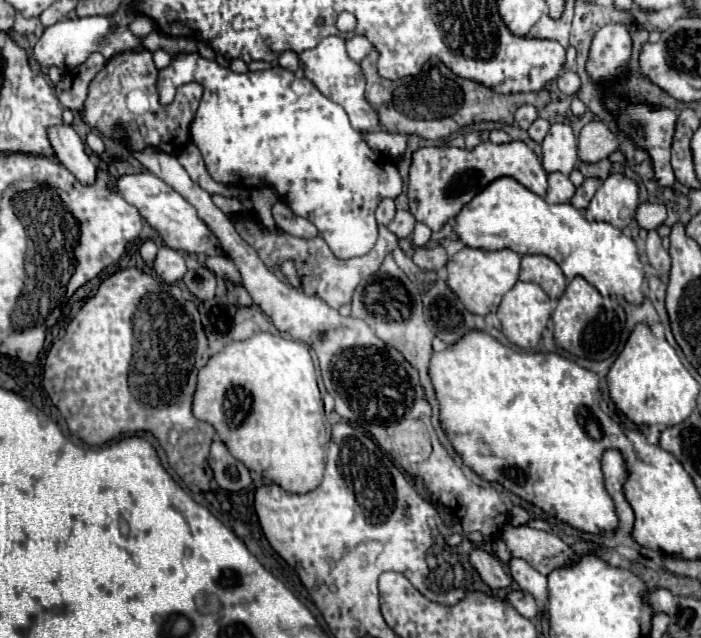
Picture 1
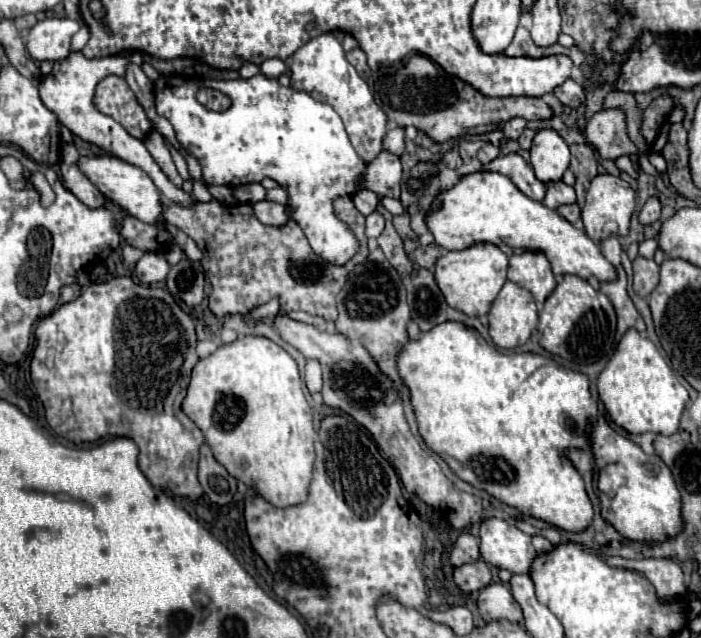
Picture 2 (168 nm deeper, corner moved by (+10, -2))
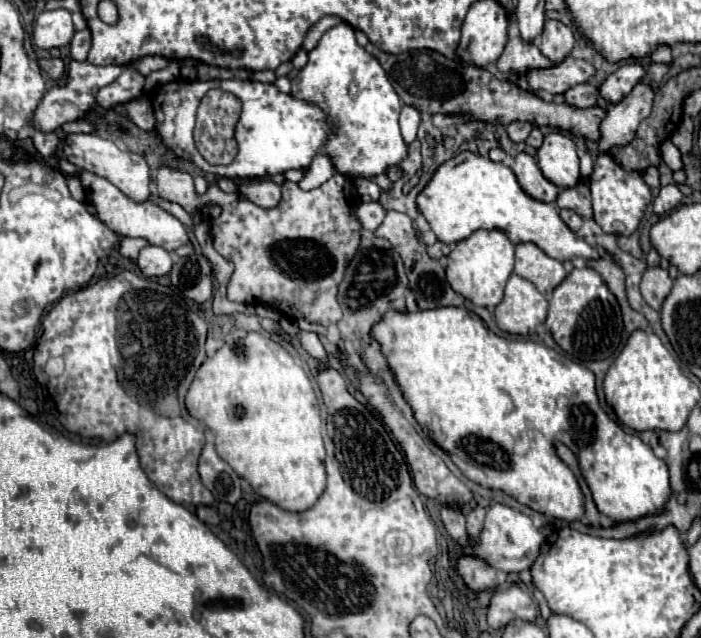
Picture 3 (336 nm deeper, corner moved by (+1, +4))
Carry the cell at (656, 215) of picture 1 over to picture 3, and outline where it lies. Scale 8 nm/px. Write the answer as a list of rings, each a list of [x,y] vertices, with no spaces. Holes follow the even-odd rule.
[[[669,184],[669,186],[661,186],[661,190],[659,190],[659,196],[655,198],[655,202],[653,202],[653,212],[655,214],[667,214],[667,212],[671,212],[679,202],[681,202],[681,198],[683,198],[683,194],[679,192],[679,188],[675,186],[675,184]]]

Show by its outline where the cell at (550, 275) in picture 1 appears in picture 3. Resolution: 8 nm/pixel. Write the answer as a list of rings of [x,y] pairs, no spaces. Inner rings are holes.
[[[517,244],[515,274],[533,282],[541,294],[549,296],[561,284],[567,272],[559,260],[549,258],[539,246]]]

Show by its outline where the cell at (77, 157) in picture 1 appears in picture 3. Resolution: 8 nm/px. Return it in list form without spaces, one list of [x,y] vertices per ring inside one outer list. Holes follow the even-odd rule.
[[[81,172],[81,184],[87,190],[87,202],[93,206],[95,214],[99,216],[99,220],[103,220],[111,230],[115,230],[119,236],[131,236],[131,238],[145,238],[149,244],[167,248],[169,252],[187,244],[189,242],[189,234],[183,228],[183,224],[171,216],[167,210],[163,210],[161,206],[153,204],[153,202],[133,202],[129,200],[117,186],[113,186],[109,180],[99,178],[95,174],[89,172]]]

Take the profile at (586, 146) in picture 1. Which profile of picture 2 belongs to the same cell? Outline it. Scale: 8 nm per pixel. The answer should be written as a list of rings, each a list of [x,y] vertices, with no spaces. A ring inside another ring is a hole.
[[[608,108],[596,112],[584,130],[586,142],[604,160],[630,156],[636,148],[626,130],[626,114],[622,108]]]

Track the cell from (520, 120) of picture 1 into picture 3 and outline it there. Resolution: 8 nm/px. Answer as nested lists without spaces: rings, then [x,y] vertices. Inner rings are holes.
[[[511,122],[507,126],[507,132],[509,132],[509,138],[513,142],[525,142],[525,138],[529,136],[529,132],[533,130],[533,126],[529,122]]]

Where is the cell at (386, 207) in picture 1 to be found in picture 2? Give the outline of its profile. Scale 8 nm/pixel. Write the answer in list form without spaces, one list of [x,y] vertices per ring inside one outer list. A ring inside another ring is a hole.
[[[364,188],[358,190],[358,194],[354,194],[352,200],[354,200],[354,206],[356,206],[364,216],[372,214],[372,212],[378,208],[378,194],[374,194],[372,190],[364,190]]]

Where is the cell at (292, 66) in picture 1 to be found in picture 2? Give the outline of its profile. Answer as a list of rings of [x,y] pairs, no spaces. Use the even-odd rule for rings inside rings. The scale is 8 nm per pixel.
[[[272,58],[272,60],[266,60],[266,62],[260,66],[260,72],[262,72],[262,76],[266,76],[266,78],[278,78],[280,74],[286,72],[286,66],[284,66],[282,60]]]

